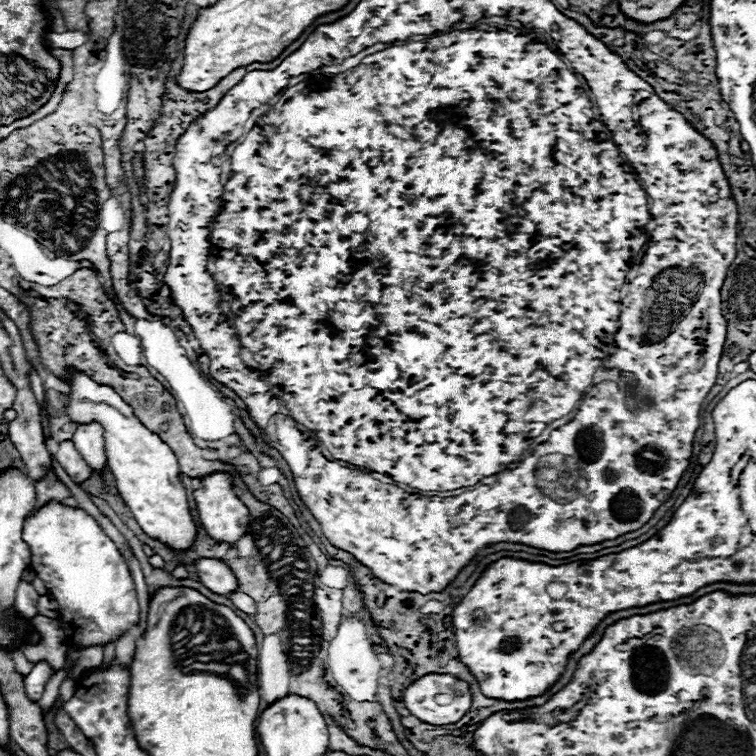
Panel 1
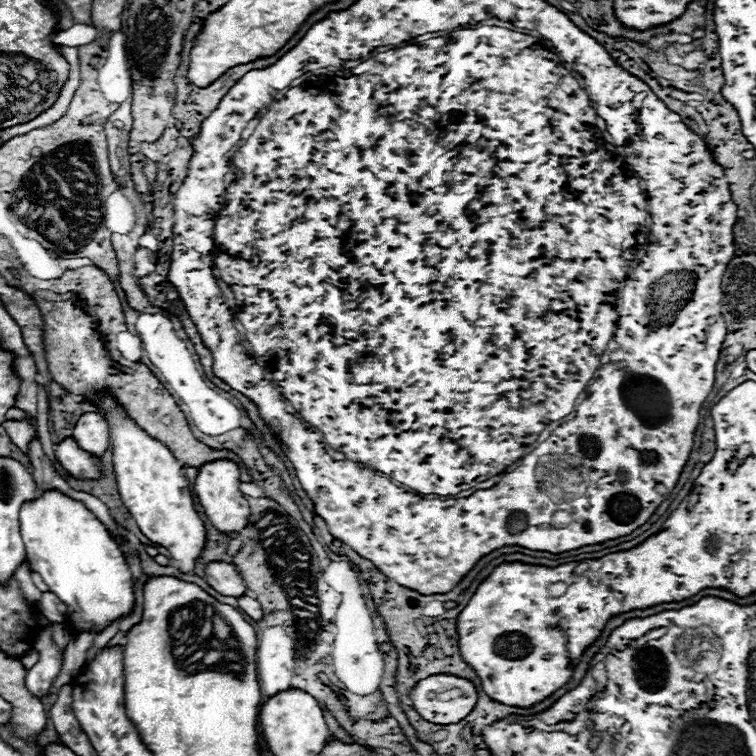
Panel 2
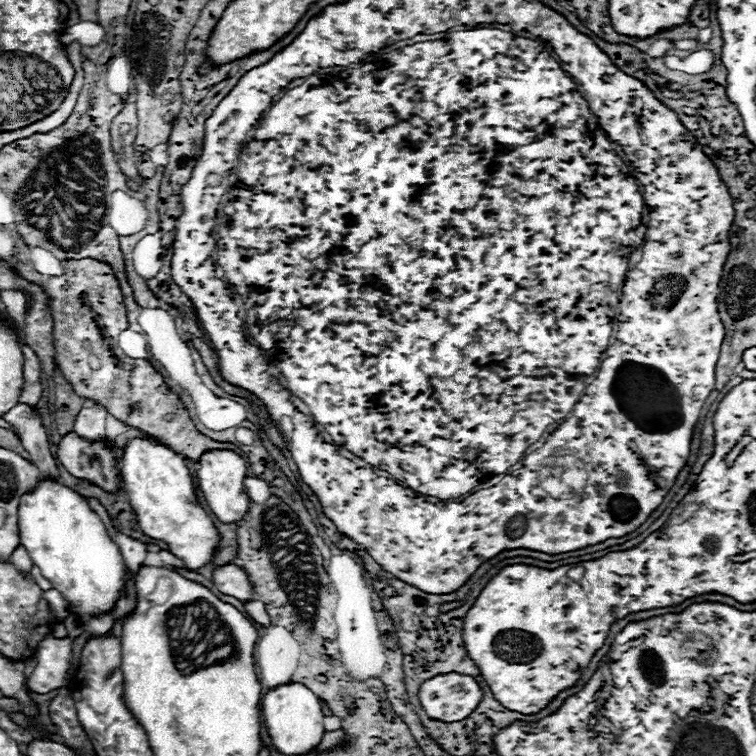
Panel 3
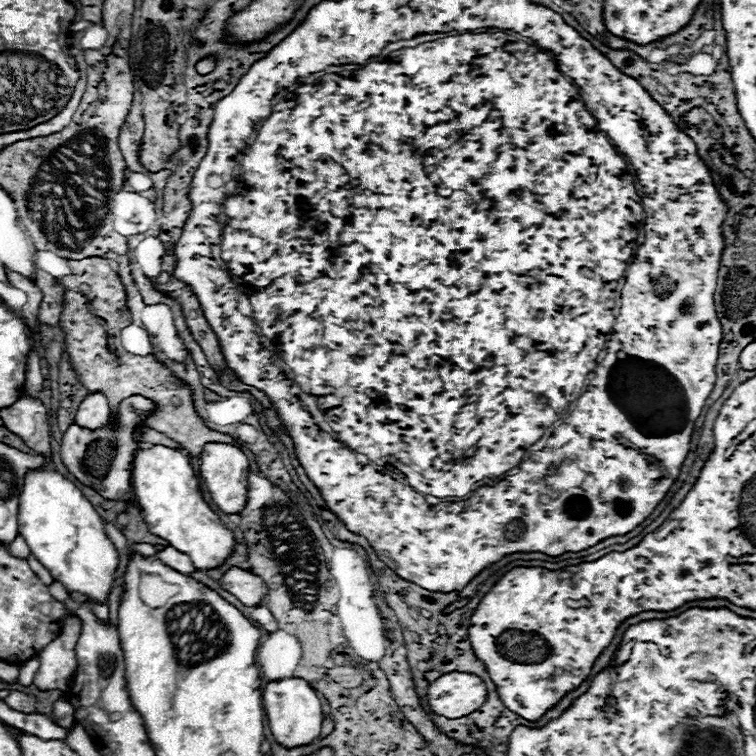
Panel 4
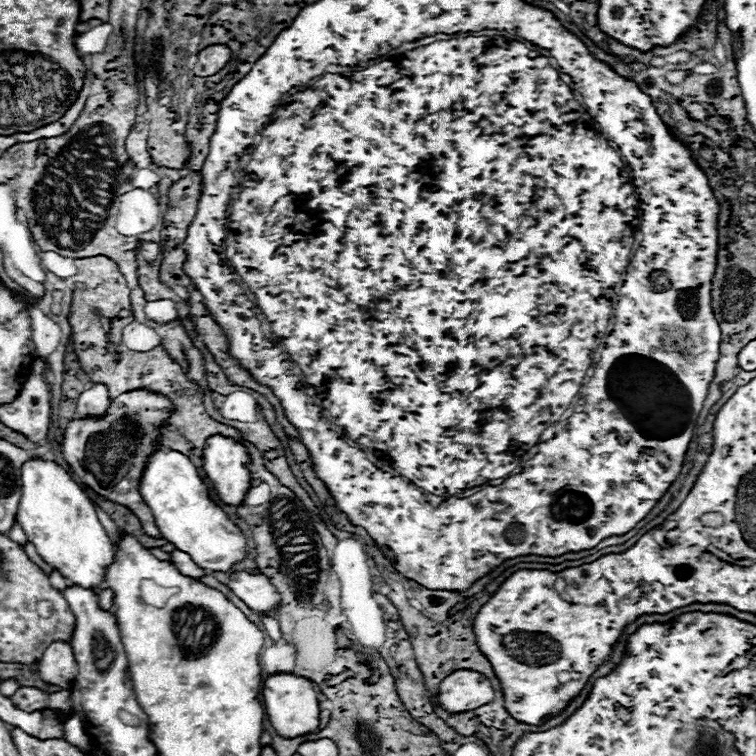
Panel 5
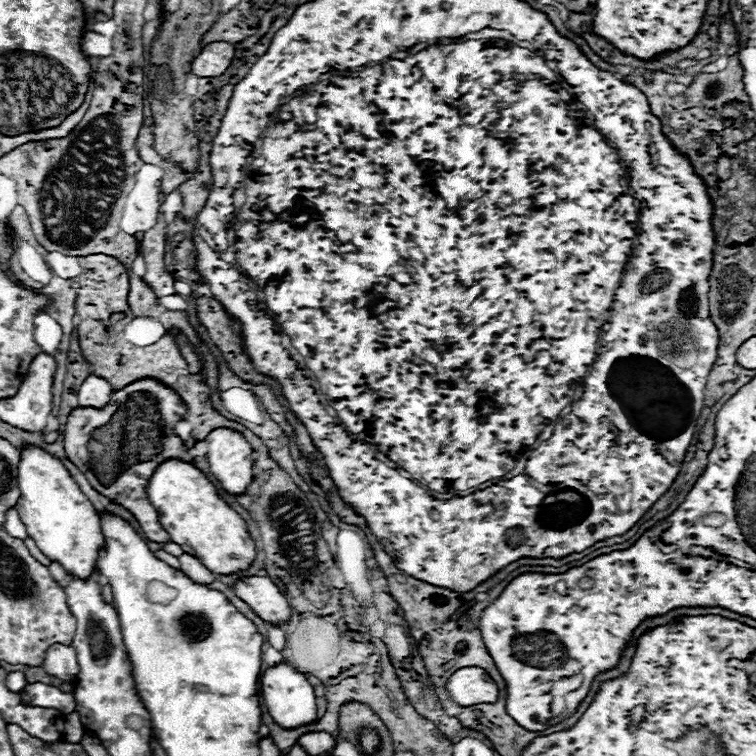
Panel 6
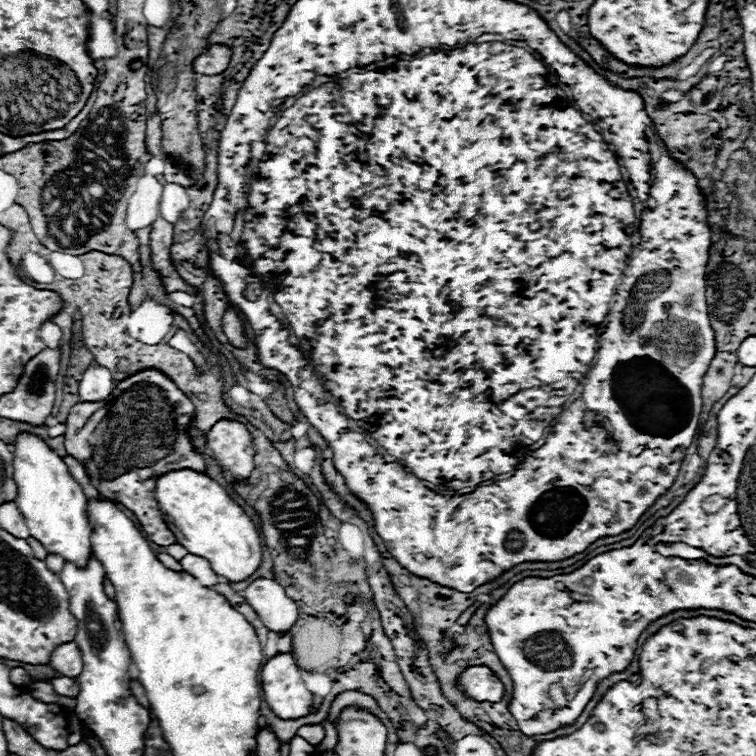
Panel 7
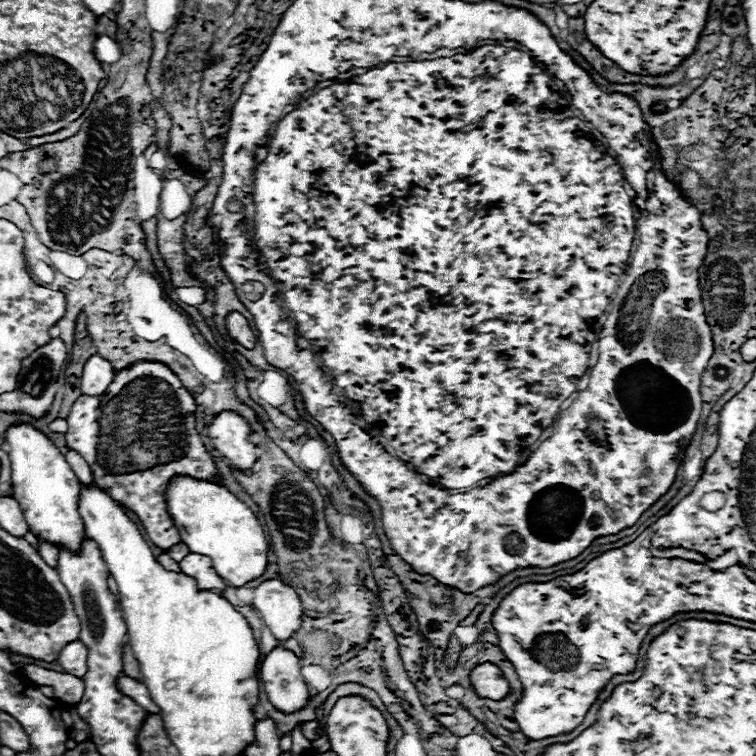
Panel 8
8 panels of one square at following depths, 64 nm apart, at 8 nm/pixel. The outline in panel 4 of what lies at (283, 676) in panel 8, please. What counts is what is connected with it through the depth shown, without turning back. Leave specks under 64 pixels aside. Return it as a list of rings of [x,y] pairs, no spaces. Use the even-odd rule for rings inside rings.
[[[282,678],[272,680],[264,688],[264,712],[270,724],[274,738],[284,746],[300,746],[310,744],[320,736],[322,728],[322,706],[318,700],[318,692],[302,678]]]

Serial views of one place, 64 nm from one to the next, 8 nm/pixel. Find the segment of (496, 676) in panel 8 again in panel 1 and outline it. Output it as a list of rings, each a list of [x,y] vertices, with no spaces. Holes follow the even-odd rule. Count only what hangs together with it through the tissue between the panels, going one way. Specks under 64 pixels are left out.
[[[428,674],[428,676],[422,676],[420,680],[412,682],[406,688],[404,702],[416,718],[420,718],[428,724],[434,724],[434,726],[442,726],[442,724],[454,724],[462,716],[466,716],[466,712],[472,706],[472,694],[470,694],[470,684],[460,680],[460,678]]]

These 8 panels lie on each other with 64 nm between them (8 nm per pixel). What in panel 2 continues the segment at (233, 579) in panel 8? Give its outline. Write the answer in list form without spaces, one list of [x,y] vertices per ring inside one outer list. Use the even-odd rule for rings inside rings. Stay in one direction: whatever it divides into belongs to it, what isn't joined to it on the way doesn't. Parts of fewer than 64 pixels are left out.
[[[112,400],[104,402],[102,414],[116,424],[116,430],[110,434],[114,448],[112,462],[124,506],[134,516],[142,534],[152,542],[162,544],[170,552],[176,568],[182,572],[194,570],[196,560],[202,556],[206,546],[206,524],[200,518],[200,512],[194,508],[192,490],[178,458],[162,442],[148,436],[130,418],[116,410]]]

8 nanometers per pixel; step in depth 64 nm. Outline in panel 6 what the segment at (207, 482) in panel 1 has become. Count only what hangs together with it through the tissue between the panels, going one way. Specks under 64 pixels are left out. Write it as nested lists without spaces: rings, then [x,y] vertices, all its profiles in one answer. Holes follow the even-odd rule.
[[[216,428],[206,438],[212,474],[228,494],[242,494],[252,480],[252,446],[232,428]]]

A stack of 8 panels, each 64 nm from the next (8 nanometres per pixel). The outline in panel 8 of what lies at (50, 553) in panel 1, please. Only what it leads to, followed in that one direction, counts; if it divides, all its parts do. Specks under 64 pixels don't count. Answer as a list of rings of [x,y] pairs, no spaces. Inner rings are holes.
[[[22,422],[14,424],[4,434],[10,458],[10,480],[12,480],[12,496],[20,504],[28,528],[42,536],[52,546],[66,544],[70,550],[76,550],[84,536],[84,522],[78,512],[78,478],[70,470],[64,454],[58,446],[32,424]]]

